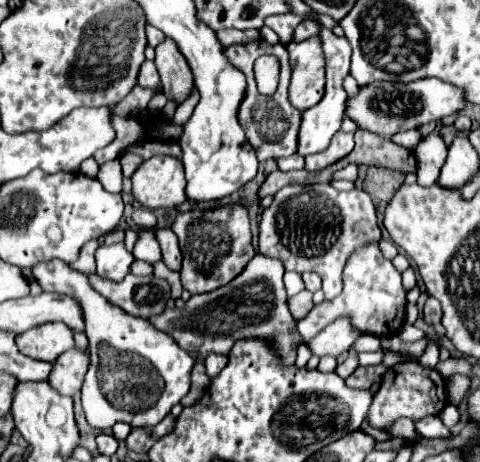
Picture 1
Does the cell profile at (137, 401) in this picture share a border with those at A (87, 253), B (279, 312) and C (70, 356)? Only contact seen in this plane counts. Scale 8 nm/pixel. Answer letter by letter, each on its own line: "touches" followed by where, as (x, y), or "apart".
A: touches (77, 270)
B: touches (173, 339)
C: touches (87, 369)

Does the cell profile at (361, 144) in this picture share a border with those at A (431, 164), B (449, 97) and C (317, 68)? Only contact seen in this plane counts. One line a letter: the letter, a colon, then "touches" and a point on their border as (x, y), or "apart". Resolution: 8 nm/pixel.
A: touches (415, 161)
B: touches (375, 133)
C: apart

